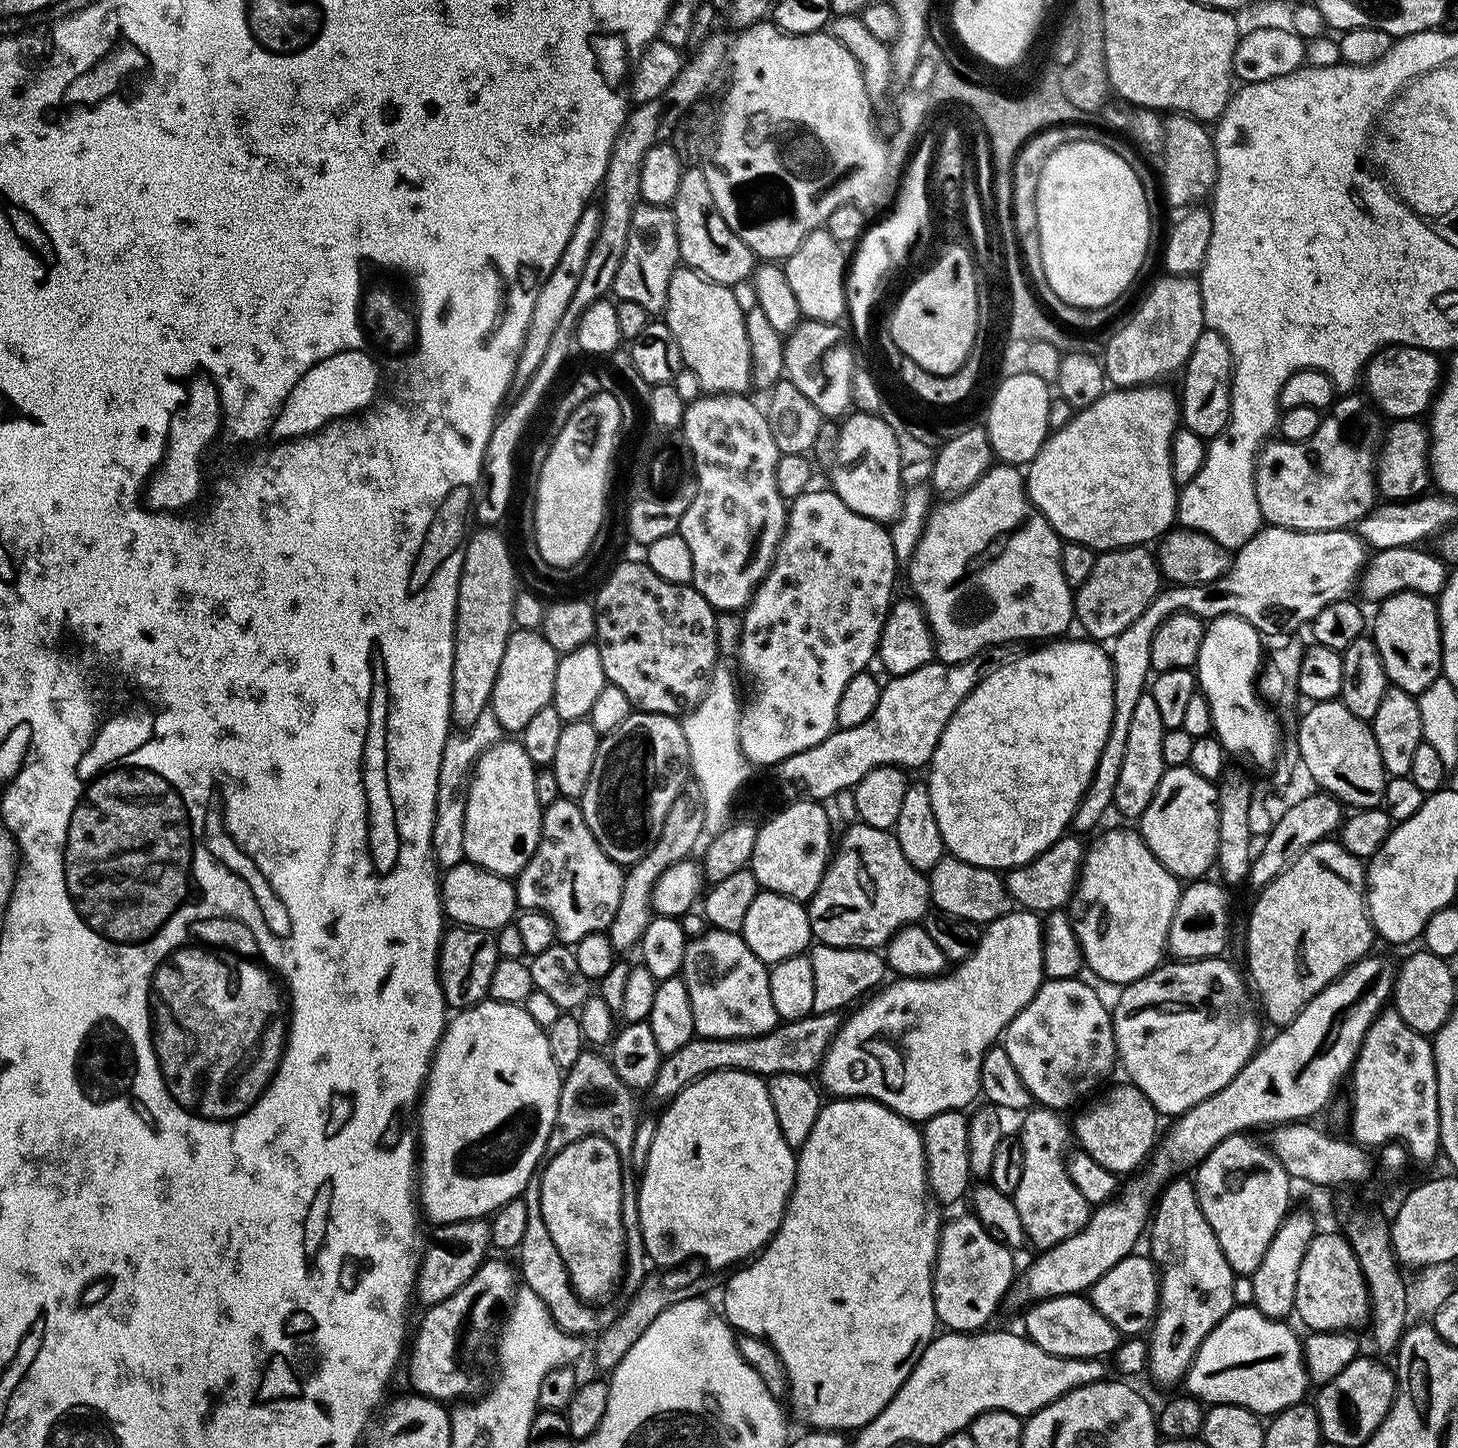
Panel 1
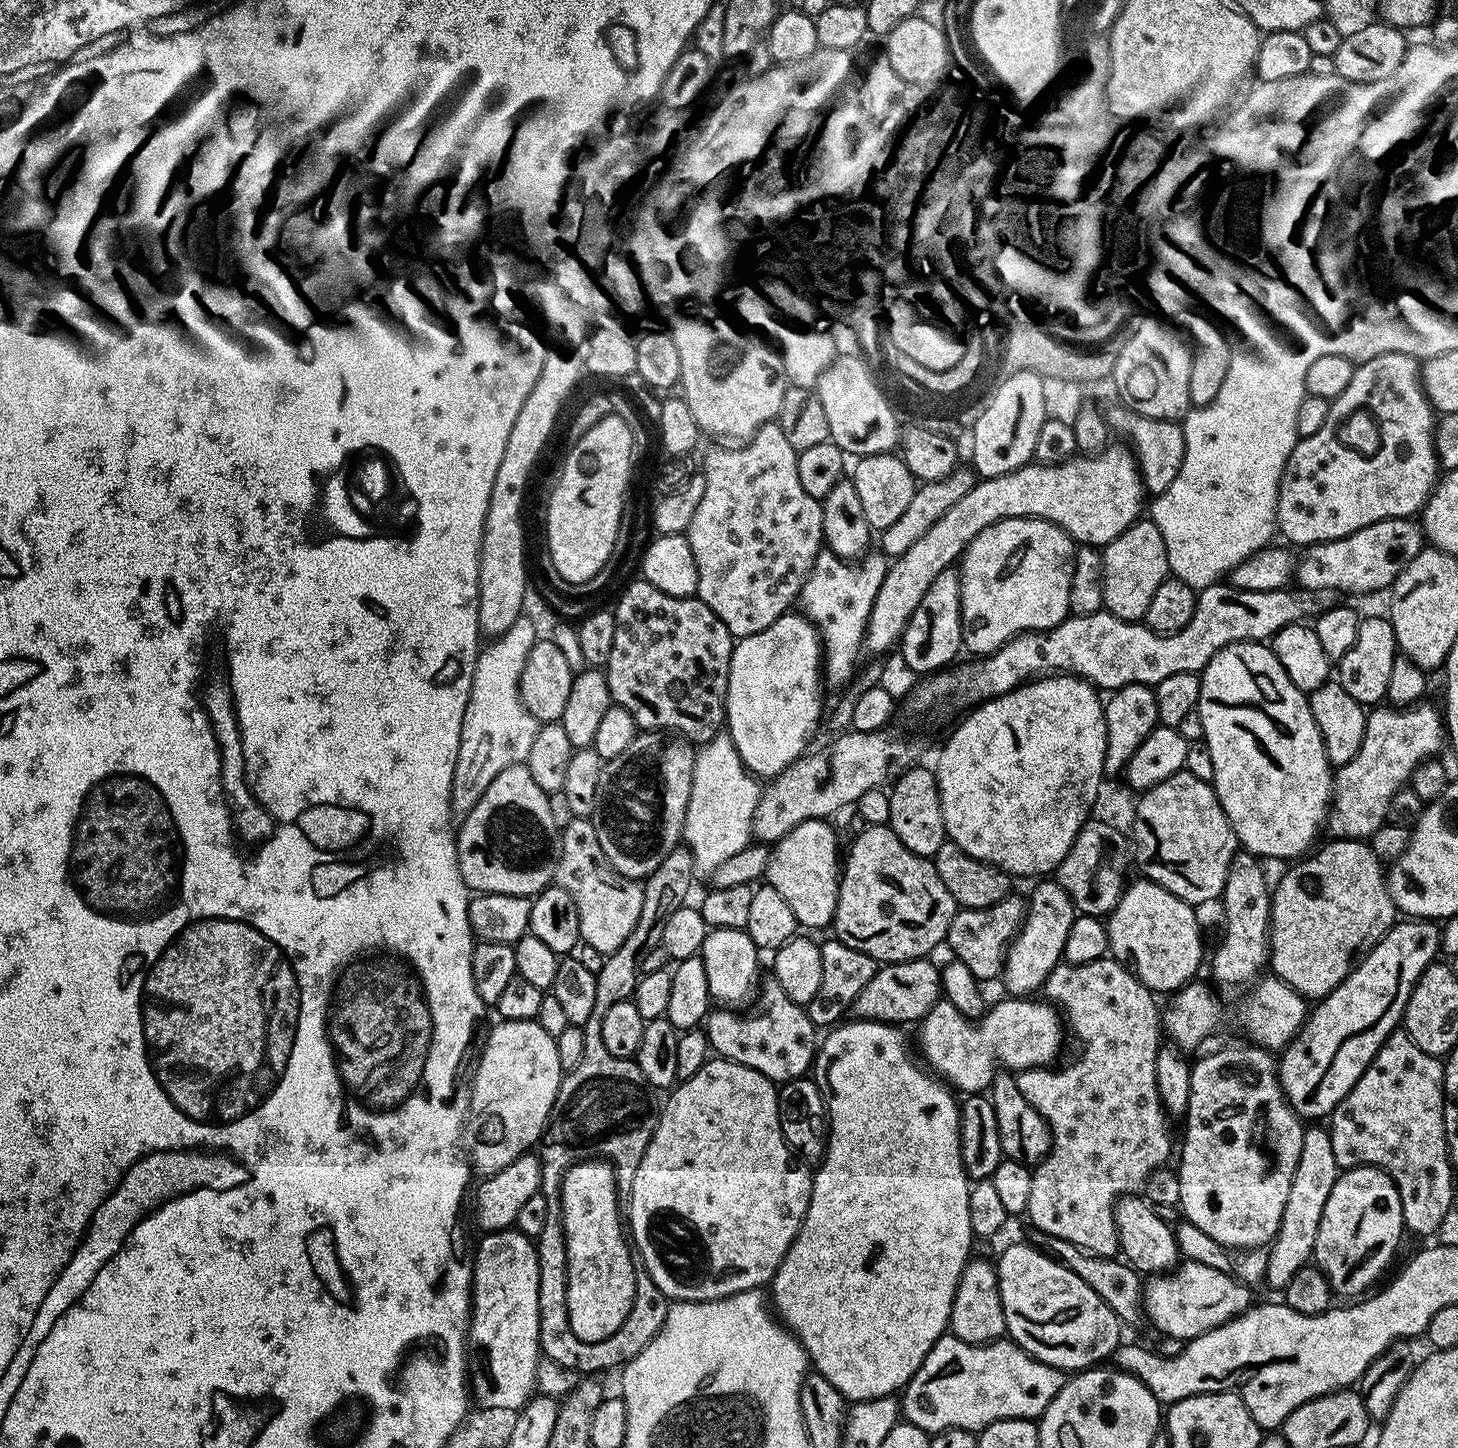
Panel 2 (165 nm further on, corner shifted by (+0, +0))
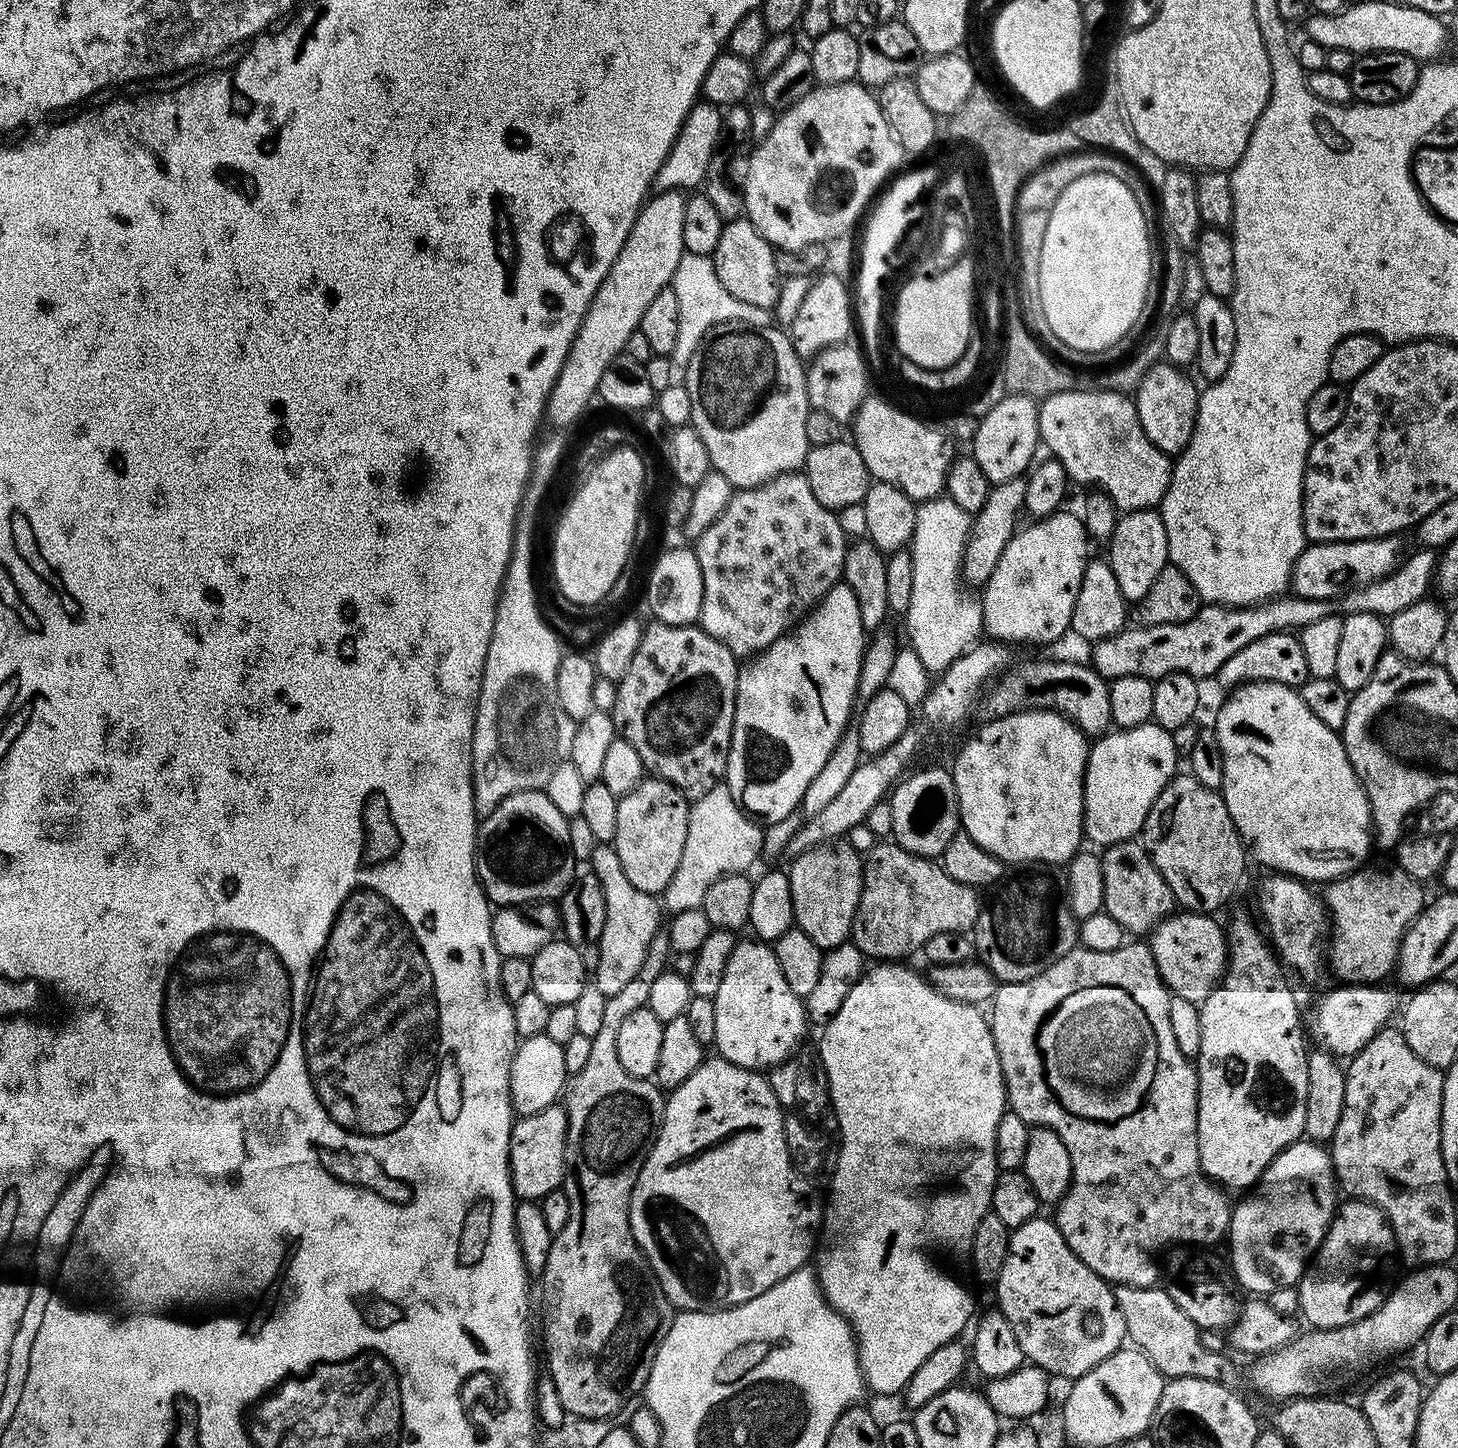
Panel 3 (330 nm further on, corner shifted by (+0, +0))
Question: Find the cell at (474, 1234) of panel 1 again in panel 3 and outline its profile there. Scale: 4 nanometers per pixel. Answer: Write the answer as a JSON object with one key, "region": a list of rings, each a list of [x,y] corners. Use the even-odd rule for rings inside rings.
{"region":[[[555,1102],[513,1123],[508,1151],[508,1169],[512,1171],[512,1191],[520,1200],[543,1200],[546,1194],[563,1185],[570,1150],[566,1146],[568,1118],[563,1103]]]}

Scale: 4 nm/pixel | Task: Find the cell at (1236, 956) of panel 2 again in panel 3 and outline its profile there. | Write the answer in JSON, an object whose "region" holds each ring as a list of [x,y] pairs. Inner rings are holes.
{"region":[[[1244,912],[1233,914],[1230,924],[1226,926],[1226,939],[1229,953],[1226,961],[1226,969],[1220,978],[1220,983],[1207,998],[1199,1005],[1200,1017],[1202,1018],[1202,1050],[1195,1056],[1196,1073],[1198,1074],[1198,1148],[1200,1165],[1208,1175],[1209,1180],[1215,1180],[1225,1189],[1244,1188],[1251,1190],[1256,1187],[1268,1163],[1282,1150],[1286,1150],[1291,1144],[1304,1136],[1306,1126],[1306,1090],[1308,1089],[1308,1053],[1309,1047],[1304,1046],[1306,1040],[1306,1028],[1300,1024],[1300,1008],[1296,1005],[1296,996],[1284,977],[1286,973],[1283,963],[1279,960],[1267,937],[1261,932],[1257,921],[1253,920]]]}

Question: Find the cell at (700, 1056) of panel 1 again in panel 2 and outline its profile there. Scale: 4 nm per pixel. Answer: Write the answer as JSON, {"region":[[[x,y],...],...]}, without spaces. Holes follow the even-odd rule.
{"region":[[[921,958],[877,967],[874,978],[870,978],[862,994],[858,994],[853,1002],[851,1015],[857,1020],[877,1020],[897,1026],[908,1026],[911,1020],[923,1020],[924,1015],[942,999],[941,969],[930,961],[931,959]]]}

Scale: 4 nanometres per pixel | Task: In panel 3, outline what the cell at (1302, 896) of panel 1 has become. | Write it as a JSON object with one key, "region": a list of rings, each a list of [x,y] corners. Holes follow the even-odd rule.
{"region":[[[1365,866],[1333,880],[1322,892],[1330,913],[1330,972],[1344,984],[1384,982],[1393,975],[1406,930],[1424,911],[1426,899],[1421,881],[1402,869]]]}

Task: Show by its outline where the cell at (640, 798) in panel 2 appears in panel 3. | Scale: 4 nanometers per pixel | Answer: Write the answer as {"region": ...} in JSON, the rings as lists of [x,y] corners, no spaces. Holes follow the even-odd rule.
{"region":[[[655,778],[641,780],[630,794],[619,797],[614,847],[622,862],[622,870],[626,870],[626,878],[630,878],[638,890],[663,893],[670,878],[674,878],[682,858],[682,846],[686,846],[689,807],[688,797],[670,782]]]}

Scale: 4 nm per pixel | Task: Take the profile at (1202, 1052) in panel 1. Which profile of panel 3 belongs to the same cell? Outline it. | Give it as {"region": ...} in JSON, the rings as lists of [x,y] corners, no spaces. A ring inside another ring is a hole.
{"region":[[[1344,984],[1336,987],[1340,988],[1332,989],[1317,1002],[1312,1021],[1307,1021],[1306,1028],[1311,1039],[1313,1036],[1323,1051],[1331,1052],[1337,1058],[1351,1058],[1360,1053],[1366,1042],[1393,1023],[1401,1007],[1402,996],[1392,988],[1384,988],[1388,986]]]}

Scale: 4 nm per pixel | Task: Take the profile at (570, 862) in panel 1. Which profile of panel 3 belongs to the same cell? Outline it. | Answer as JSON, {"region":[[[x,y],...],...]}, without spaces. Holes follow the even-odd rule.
{"region":[[[600,842],[595,845],[590,859],[590,871],[598,878],[606,898],[606,926],[602,926],[598,941],[600,965],[594,974],[594,987],[604,996],[610,997],[618,994],[618,990],[623,990],[630,983],[630,978],[642,970],[646,950],[654,934],[662,928],[662,908],[653,893],[638,890],[638,886],[626,878],[626,870],[622,870],[622,862],[611,843]]]}

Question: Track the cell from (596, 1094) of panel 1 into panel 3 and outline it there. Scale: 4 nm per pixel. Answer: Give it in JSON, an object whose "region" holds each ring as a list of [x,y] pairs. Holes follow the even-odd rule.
{"region":[[[661,930],[656,932],[650,942],[650,946],[646,950],[646,958],[642,962],[642,970],[638,970],[638,974],[634,974],[634,978],[630,978],[630,983],[623,990],[618,990],[618,994],[607,997],[602,1026],[599,1027],[598,1034],[594,1034],[592,1037],[590,1058],[586,1061],[586,1066],[583,1070],[578,1070],[578,1074],[570,1077],[562,1093],[562,1103],[568,1118],[566,1146],[570,1150],[570,1156],[574,1164],[577,1164],[577,1171],[574,1174],[570,1172],[565,1175],[562,1187],[566,1195],[570,1198],[570,1218],[566,1221],[566,1230],[562,1230],[553,1239],[550,1246],[550,1254],[546,1258],[546,1266],[542,1273],[542,1279],[544,1279],[544,1356],[548,1359],[547,1375],[552,1379],[554,1386],[558,1390],[558,1398],[562,1402],[564,1411],[576,1414],[584,1419],[607,1420],[615,1417],[615,1412],[622,1411],[624,1403],[627,1400],[632,1400],[635,1396],[639,1397],[643,1393],[646,1382],[650,1378],[650,1370],[654,1366],[654,1358],[658,1354],[658,1350],[662,1346],[666,1334],[670,1330],[674,1315],[674,1305],[668,1301],[664,1291],[660,1288],[660,1283],[656,1281],[656,1276],[653,1274],[651,1266],[644,1259],[644,1253],[640,1251],[640,1248],[636,1244],[632,1227],[628,1221],[628,1207],[630,1206],[630,1198],[636,1185],[636,1179],[640,1173],[640,1165],[644,1163],[650,1154],[650,1150],[654,1146],[654,1142],[658,1138],[660,1127],[662,1126],[664,1113],[658,1107],[662,1096],[659,1096],[661,1093],[651,1079],[643,1080],[634,1074],[630,1074],[622,1066],[622,1061],[618,1059],[618,1029],[621,1028],[622,1021],[629,1014],[634,1014],[634,1010],[647,1005],[650,998],[650,986],[657,980],[658,974],[662,974],[669,967],[668,956],[671,957],[672,955],[673,950],[670,946],[670,938],[667,931]]]}

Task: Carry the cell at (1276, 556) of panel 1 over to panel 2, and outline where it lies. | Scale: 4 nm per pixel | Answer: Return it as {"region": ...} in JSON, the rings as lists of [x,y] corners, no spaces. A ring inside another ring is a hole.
{"region":[[[1394,518],[1374,522],[1346,538],[1325,544],[1313,544],[1307,549],[1304,561],[1299,561],[1294,580],[1301,589],[1317,594],[1345,592],[1348,596],[1364,596],[1367,592],[1391,589],[1392,584],[1418,558],[1426,546],[1423,527],[1412,518]]]}

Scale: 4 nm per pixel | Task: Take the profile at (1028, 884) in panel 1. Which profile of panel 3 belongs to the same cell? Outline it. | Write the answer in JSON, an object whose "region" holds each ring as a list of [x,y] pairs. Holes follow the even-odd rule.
{"region":[[[1135,839],[1123,840],[1117,844],[1109,844],[1103,849],[1100,856],[1102,864],[1102,894],[1104,895],[1103,911],[1110,914],[1110,918],[1114,918],[1114,922],[1118,922],[1118,926],[1124,928],[1125,933],[1140,938],[1143,934],[1151,933],[1152,929],[1165,920],[1166,917],[1173,915],[1174,897],[1170,886],[1166,886],[1166,882],[1162,878],[1162,874],[1154,866],[1154,862],[1148,857],[1148,852],[1144,848],[1143,843],[1137,842]]]}

